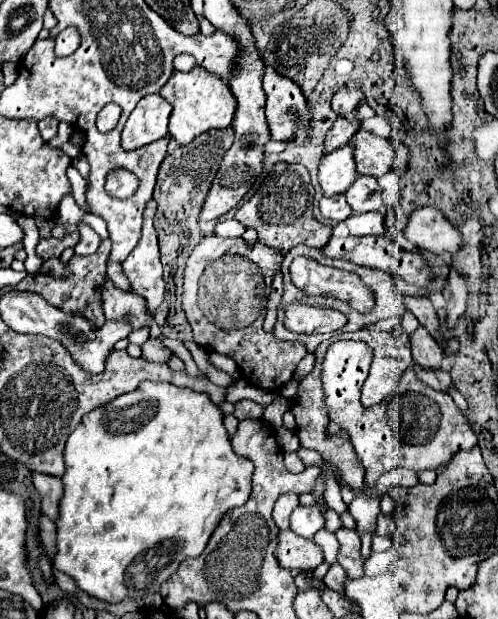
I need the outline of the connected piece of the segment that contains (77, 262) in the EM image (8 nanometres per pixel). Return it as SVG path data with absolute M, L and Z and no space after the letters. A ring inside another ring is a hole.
M102 240L100 248L90 254L90 256L78 256L74 254L68 262L68 270L64 272L64 276L56 278L52 274L28 274L20 284L16 284L18 290L22 292L36 292L40 294L46 302L50 302L52 306L72 314L78 312L88 320L94 320L94 310L102 312L102 286L104 286L104 276L106 276L106 258L108 258L108 250L110 250L110 240Z

